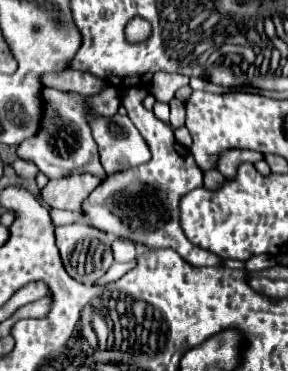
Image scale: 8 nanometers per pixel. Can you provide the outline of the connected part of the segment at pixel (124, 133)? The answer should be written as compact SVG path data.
M96 117L90 119L90 127L106 173L116 173L150 161L148 145L128 117Z

